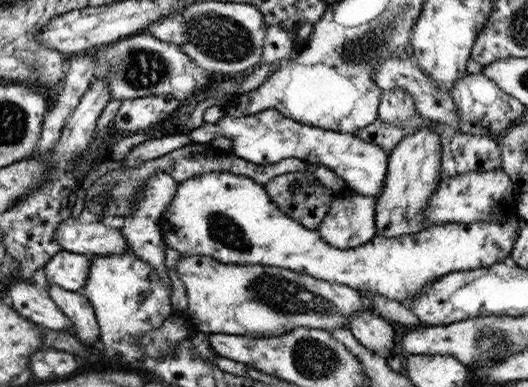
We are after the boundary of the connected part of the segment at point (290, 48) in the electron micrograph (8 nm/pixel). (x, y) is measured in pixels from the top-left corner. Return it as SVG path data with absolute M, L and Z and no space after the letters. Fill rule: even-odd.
M267 26L262 60L258 66L279 63L281 60L294 55L298 49L294 47L293 38L297 31L279 26Z

